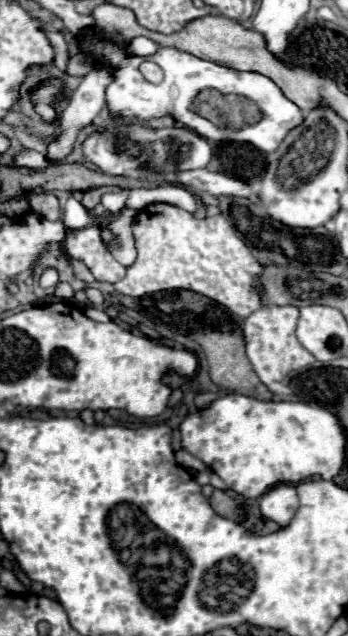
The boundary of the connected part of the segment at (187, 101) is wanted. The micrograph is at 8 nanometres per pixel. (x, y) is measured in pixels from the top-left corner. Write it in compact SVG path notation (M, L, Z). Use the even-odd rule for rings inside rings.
M86 30L78 36L80 40L80 48L94 54L98 64L110 66L114 68L114 80L106 90L106 102L108 108L114 116L118 118L138 118L138 120L150 120L150 118L158 118L158 116L174 116L176 122L180 122L182 126L194 130L196 134L212 140L212 142L220 142L220 140L234 140L234 142L248 142L252 146L256 146L262 152L274 152L280 142L284 140L284 136L288 134L288 130L296 128L298 124L302 124L304 120L304 112L292 104L290 100L284 98L284 94L280 92L280 88L266 76L256 74L256 72L238 72L226 66L218 66L214 62L208 60L200 60L192 54L174 50L174 48L160 48L154 56L150 56L152 62L156 62L162 72L164 72L164 80L160 84L152 84L148 82L138 66L142 62L142 58L138 56L128 56L126 48L120 48L112 42L104 42L100 40L94 30ZM202 90L218 90L220 94L236 94L236 96L244 96L248 100L252 100L258 110L262 112L262 118L256 124L244 124L238 130L232 128L220 128L216 124L212 124L210 120L202 118L198 112L192 110L194 100L198 98L198 94Z

